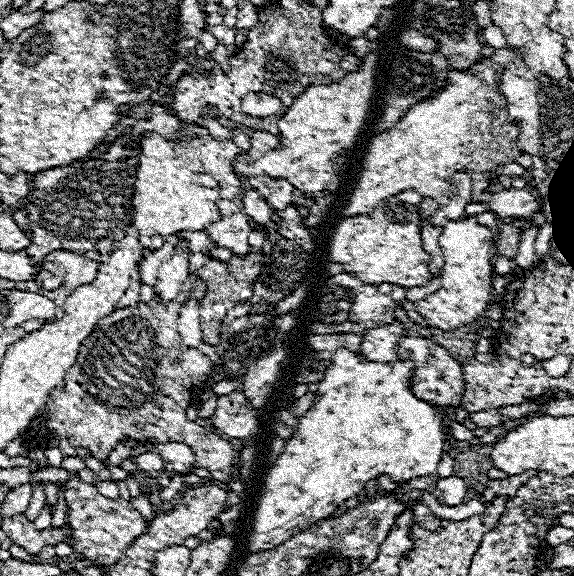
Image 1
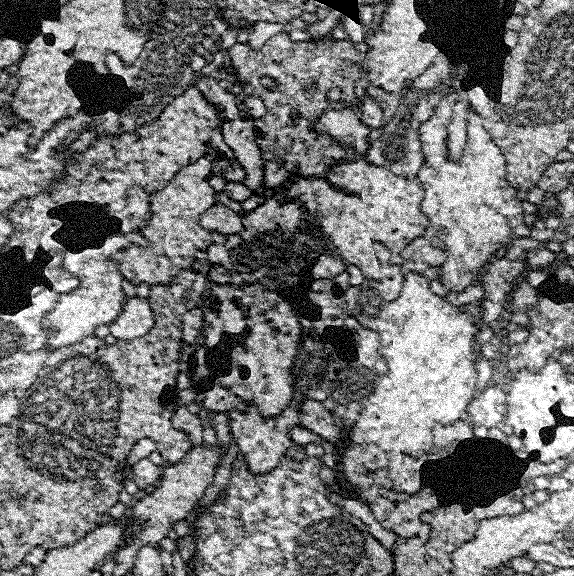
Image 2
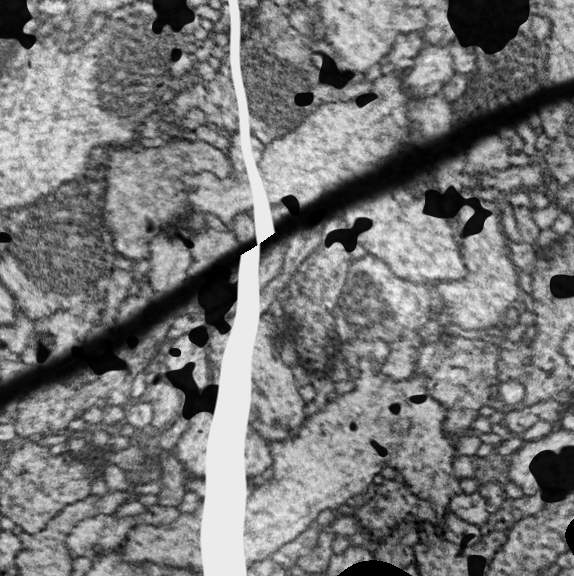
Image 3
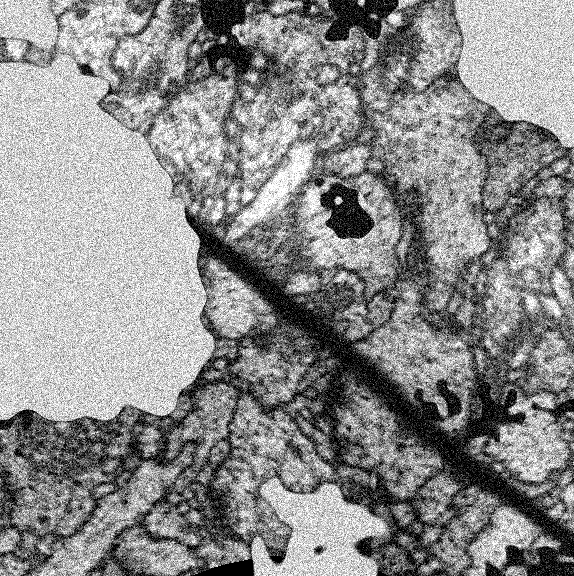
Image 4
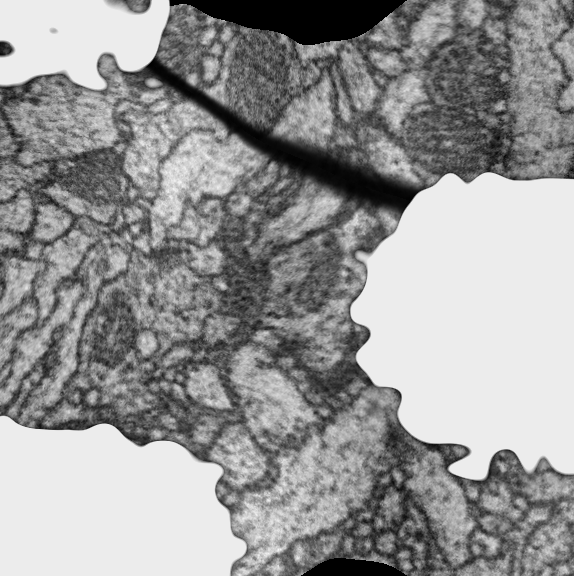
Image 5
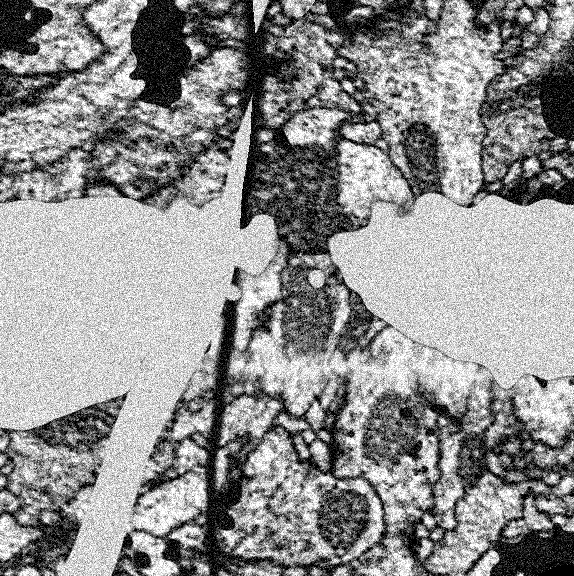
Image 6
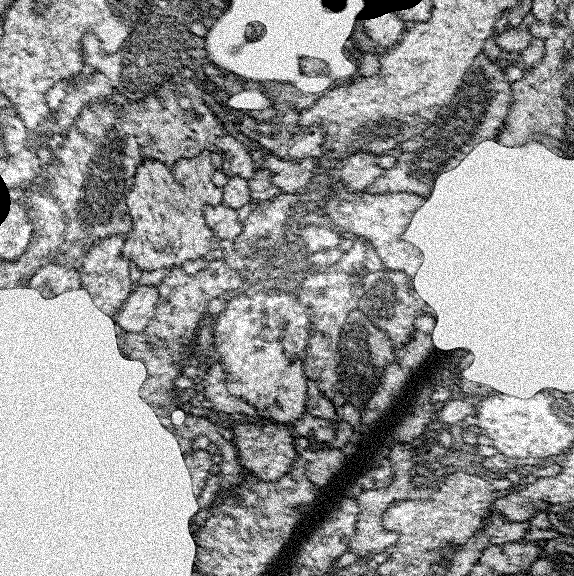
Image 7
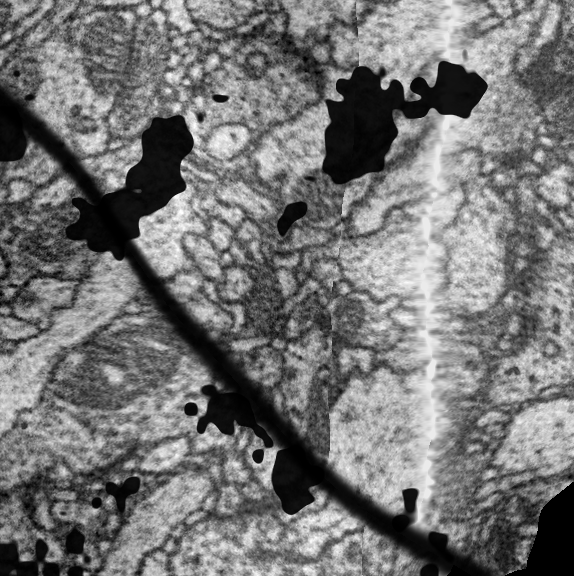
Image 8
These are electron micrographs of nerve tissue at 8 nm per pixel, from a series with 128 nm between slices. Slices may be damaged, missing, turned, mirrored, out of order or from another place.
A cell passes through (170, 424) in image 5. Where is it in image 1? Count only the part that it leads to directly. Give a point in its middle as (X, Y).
(178, 456)

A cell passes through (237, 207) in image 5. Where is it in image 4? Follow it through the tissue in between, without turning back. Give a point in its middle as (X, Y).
(214, 211)

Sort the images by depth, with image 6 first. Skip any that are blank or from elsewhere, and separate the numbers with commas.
6, 4, 2, 7, 8, 1, 3, 5

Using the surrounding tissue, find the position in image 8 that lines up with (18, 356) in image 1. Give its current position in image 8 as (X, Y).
(0, 378)

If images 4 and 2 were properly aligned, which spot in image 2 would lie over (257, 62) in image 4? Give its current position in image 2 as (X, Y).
(261, 83)

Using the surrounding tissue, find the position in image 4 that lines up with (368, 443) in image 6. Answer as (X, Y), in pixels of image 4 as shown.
(362, 435)

